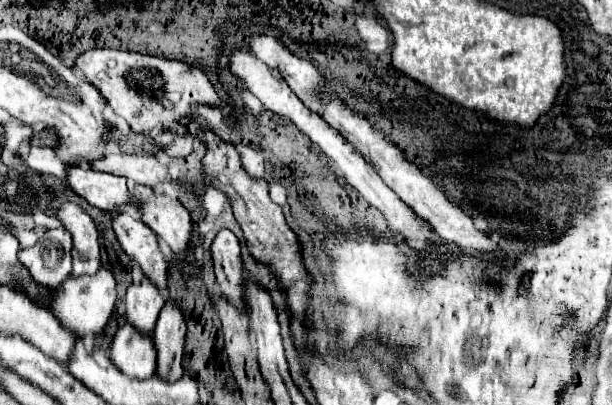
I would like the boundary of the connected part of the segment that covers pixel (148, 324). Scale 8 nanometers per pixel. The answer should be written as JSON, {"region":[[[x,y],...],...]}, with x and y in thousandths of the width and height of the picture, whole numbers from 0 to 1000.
{"region":[[[234,689],[227,704],[214,704],[204,733],[204,783],[234,827],[250,817],[260,768],[270,753],[266,723]]]}

